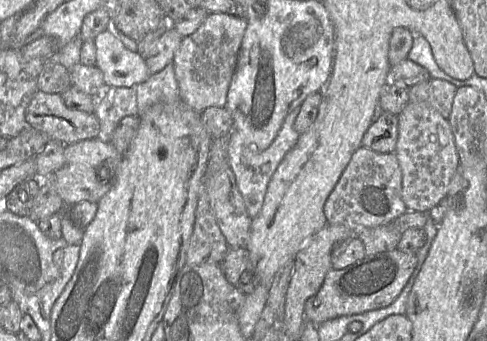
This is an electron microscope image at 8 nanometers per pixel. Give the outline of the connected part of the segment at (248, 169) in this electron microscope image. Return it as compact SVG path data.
M295 109L286 116L275 139L265 150L251 149L242 134L234 128L229 134L229 165L234 173L237 187L244 199L247 212L252 219L259 215L262 209L272 175L286 154L296 145L300 138L300 134L294 129L294 121L298 111L299 109Z

